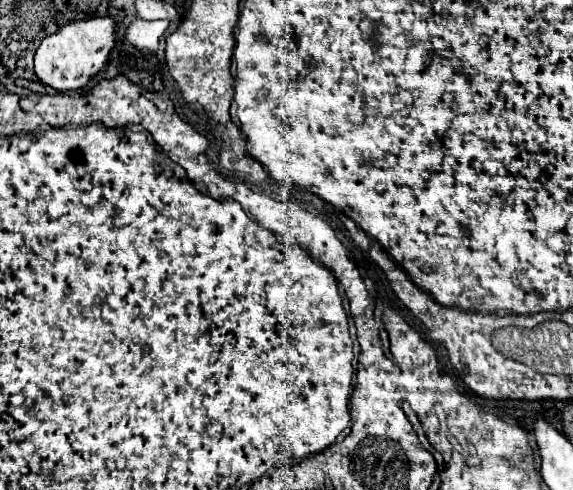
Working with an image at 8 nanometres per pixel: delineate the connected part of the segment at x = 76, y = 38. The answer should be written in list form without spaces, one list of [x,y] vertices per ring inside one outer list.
[[[112,18],[76,20],[62,26],[58,32],[42,40],[38,50],[34,52],[34,72],[42,84],[52,86],[54,90],[60,90],[60,92],[80,90],[104,66],[112,48],[114,48],[114,20]]]

